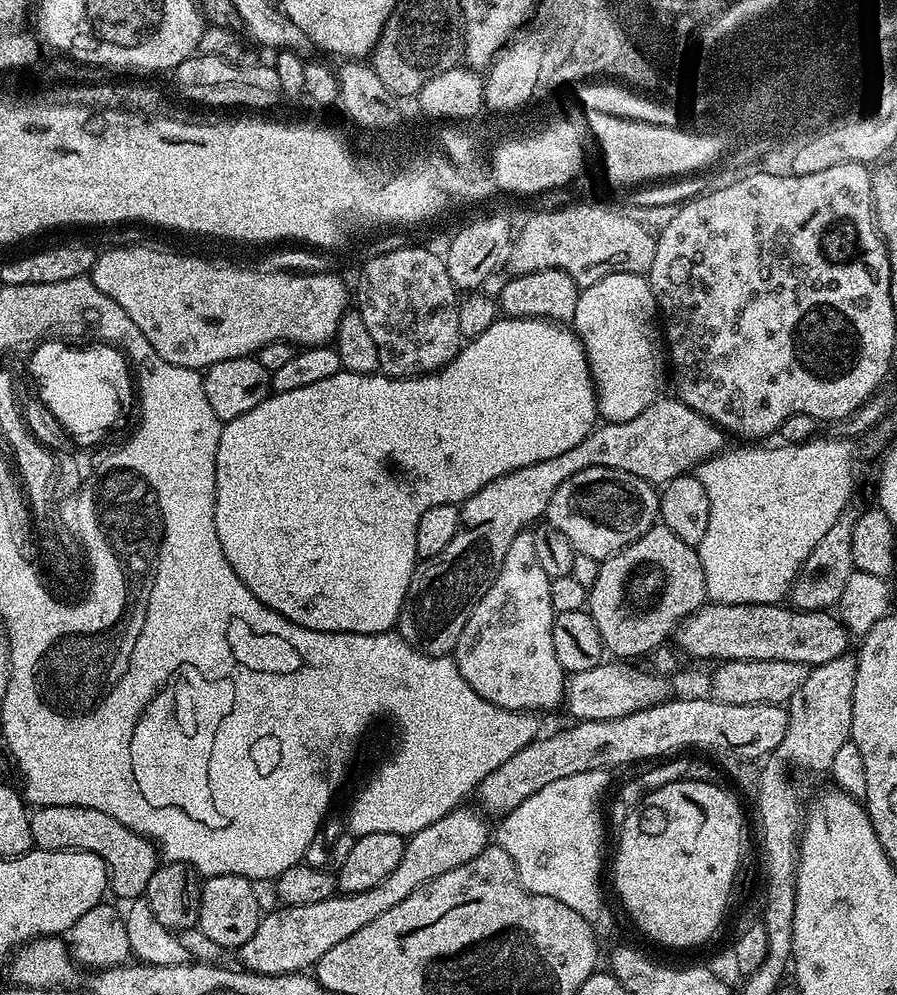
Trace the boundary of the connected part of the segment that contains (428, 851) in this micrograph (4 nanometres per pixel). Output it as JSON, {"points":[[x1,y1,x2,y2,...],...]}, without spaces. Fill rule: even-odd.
{"points":[[467,807,447,812,438,818,438,822,430,822,426,830,418,830,407,837,398,866,386,874,378,886,370,886,370,890,365,892,350,892,331,896,322,902,310,902,310,906,280,906,269,916,268,913,261,915,258,930,254,930,254,934,250,934,238,950,238,956,244,963,241,965,259,976,303,973,316,965,326,950,338,946,338,942,350,938,350,934,362,930,362,926,374,922,374,918,386,914,386,910,398,906,402,898,410,898,414,890,426,886,426,882,438,878,438,874,446,874,446,870,454,870,454,866,462,866,470,862,470,858,478,858,478,854,489,847,490,824,488,828,489,821,475,807]]}

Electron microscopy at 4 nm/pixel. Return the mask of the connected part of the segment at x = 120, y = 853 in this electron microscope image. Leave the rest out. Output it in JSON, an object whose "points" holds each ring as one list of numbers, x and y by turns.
{"points":[[46,806,36,808,30,816,34,833,34,844,47,852,68,848,72,852,93,852,106,862,108,882,111,895,121,896,124,902,131,902,144,896,146,886,158,866,158,849,147,836,140,836,134,830,122,826,118,818,110,818,110,814,102,814,102,810,90,810,86,806]]}

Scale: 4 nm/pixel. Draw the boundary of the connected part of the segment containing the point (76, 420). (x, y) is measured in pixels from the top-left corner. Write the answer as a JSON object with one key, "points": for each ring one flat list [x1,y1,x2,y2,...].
{"points":[[48,344,48,352,40,356,40,364,36,364,36,373,31,377,40,391,40,400,48,407,48,412,69,432,71,439,85,440,89,446,96,446,96,436,108,428,108,424,116,424,120,420,120,412,124,412,124,404,128,404,128,380,124,376,124,364,120,364,120,356,116,352,108,352,108,348,96,348,96,352,72,352,72,348,60,348,60,344]]}

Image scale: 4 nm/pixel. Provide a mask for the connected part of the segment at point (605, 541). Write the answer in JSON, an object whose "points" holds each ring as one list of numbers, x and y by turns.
{"points":[[609,468,578,470,550,498,547,523,554,525,576,547,577,552,601,562,642,538,657,523,660,497,657,489,634,474]]}

